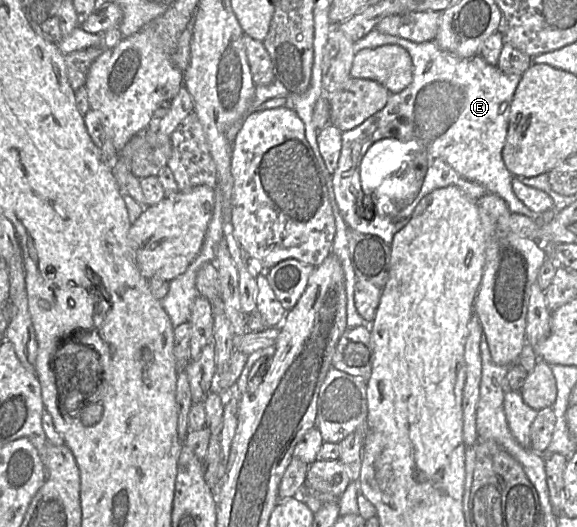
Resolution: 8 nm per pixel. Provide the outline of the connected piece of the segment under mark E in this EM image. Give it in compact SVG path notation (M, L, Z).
M377 29L371 30L365 36L355 41L353 44L353 51L356 54L362 49L377 48L382 45L389 44L399 45L409 53L412 60L412 81L401 92L389 94L386 105L380 111L367 118L357 127L342 132L341 152L337 168L332 174L332 185L336 204L346 225L359 233L378 236L390 245L393 241L394 235L409 222L416 206L423 197L438 188L444 188L451 185L458 187L472 200L478 200L480 197L488 193L498 195L506 202L511 213L525 215L533 220L538 217L538 213L531 211L515 195L512 189L512 179L515 176L513 176L513 174L507 169L502 157L502 151L508 133L510 105L522 75L506 74L497 66L488 64L480 54L470 58L462 58L441 49L435 41L415 43L399 36L383 34Z

